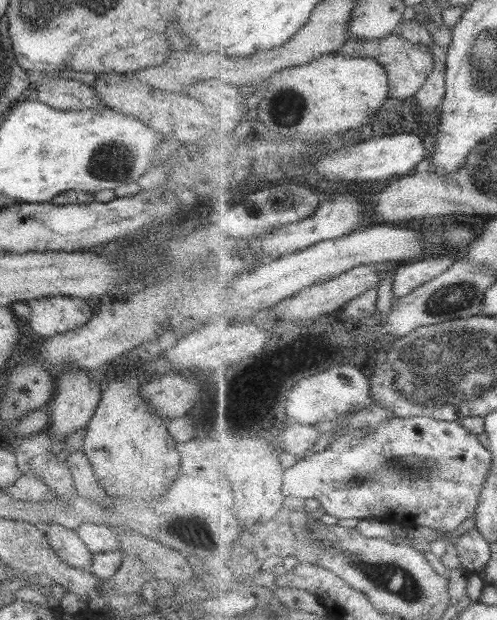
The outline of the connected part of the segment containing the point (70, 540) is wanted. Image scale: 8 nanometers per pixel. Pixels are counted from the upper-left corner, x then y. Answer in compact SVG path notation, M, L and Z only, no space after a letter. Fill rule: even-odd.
M48 521L43 523L43 531L49 547L62 562L88 572L91 552L85 547L75 531Z

